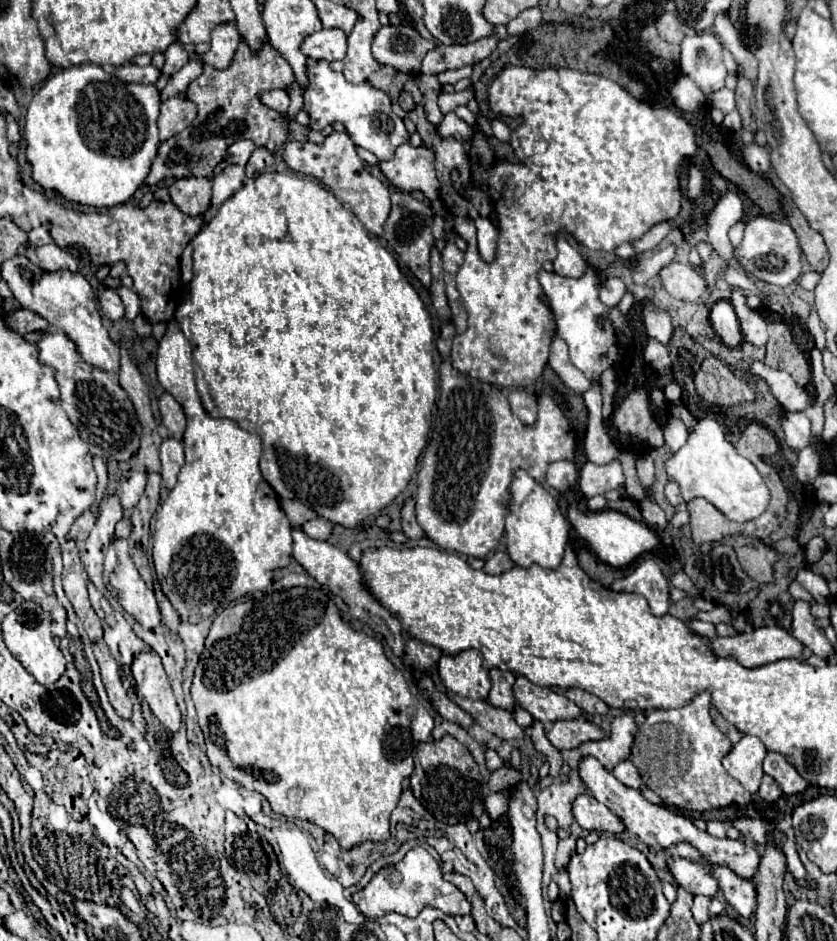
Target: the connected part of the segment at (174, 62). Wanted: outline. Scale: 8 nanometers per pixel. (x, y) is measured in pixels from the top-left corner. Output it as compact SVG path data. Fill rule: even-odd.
M172 44L168 50L166 50L166 62L164 62L164 66L162 66L162 74L166 74L166 76L172 76L174 72L178 72L190 58L188 58L188 54L186 54L186 50L182 48L182 44Z

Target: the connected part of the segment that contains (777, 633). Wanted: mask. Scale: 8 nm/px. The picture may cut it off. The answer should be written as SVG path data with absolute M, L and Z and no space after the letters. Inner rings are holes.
M764 626L734 638L716 636L710 640L708 648L714 656L732 656L740 660L744 668L760 668L760 664L770 664L772 660L800 658L802 642L794 640L784 628Z

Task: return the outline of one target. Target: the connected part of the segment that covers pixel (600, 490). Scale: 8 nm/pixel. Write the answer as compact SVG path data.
M618 460L601 466L587 461L581 468L579 488L586 496L604 494L608 490L620 488L622 484L624 484L624 474Z

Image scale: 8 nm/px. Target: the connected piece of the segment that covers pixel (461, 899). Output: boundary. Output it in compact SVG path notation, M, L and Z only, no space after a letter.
M422 846L412 848L398 864L382 868L364 890L360 890L352 896L352 900L360 908L360 912L372 920L376 920L388 912L398 912L398 914L414 918L426 906L440 908L448 916L464 916L464 914L470 914L470 910L472 910L466 896L454 884L450 884L442 878L440 864Z

